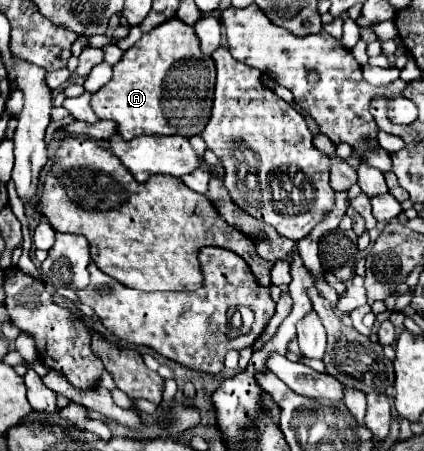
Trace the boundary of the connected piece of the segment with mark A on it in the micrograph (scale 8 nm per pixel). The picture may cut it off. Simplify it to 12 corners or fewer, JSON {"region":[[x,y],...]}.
{"region":[[176,18],[92,94],[124,140],[202,134],[216,68]]}

